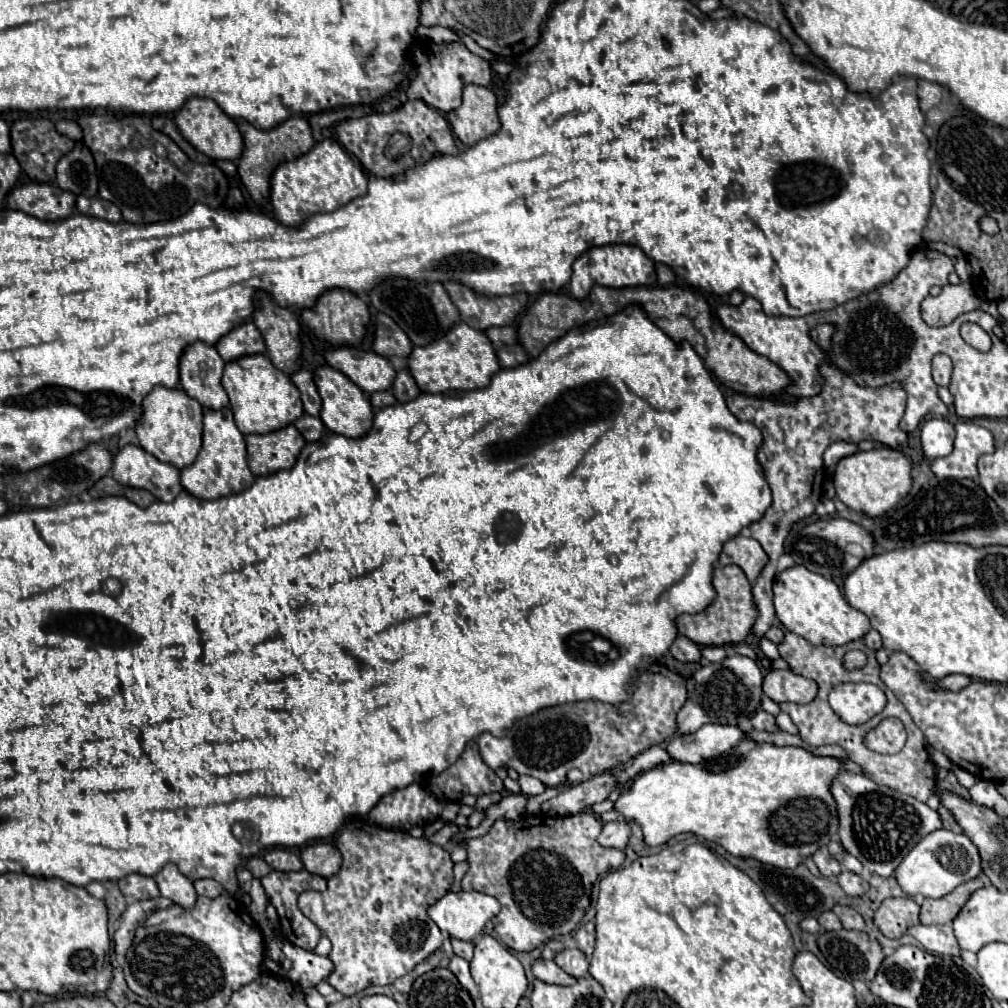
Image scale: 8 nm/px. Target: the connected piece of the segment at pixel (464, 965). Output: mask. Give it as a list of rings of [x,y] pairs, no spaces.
[[[453,957],[451,963],[449,963],[449,969],[455,973],[459,983],[471,993],[473,1001],[479,1005],[479,987],[477,987],[477,983],[473,981],[473,977],[469,973],[469,961],[465,961],[463,957]]]

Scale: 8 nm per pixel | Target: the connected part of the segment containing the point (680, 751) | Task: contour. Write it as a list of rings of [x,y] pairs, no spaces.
[[[703,725],[691,735],[675,735],[665,743],[671,759],[681,763],[701,763],[735,747],[743,731],[733,725]]]

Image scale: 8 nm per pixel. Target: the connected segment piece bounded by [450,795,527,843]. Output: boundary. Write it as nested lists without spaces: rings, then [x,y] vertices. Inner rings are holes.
[[[523,795],[503,797],[497,805],[491,805],[485,809],[485,817],[483,817],[479,827],[468,828],[465,832],[459,832],[450,841],[456,843],[463,838],[483,837],[495,819],[519,819],[519,817],[523,817],[525,815],[525,801],[527,801],[527,797],[523,797]]]

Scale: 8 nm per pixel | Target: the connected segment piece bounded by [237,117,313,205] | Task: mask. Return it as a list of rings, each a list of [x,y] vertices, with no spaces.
[[[289,117],[287,121],[279,123],[277,127],[269,129],[269,131],[255,129],[249,121],[239,121],[239,131],[245,139],[243,155],[237,161],[239,177],[245,185],[245,189],[249,191],[249,195],[253,197],[253,201],[259,203],[259,205],[267,205],[269,203],[269,193],[271,193],[271,175],[273,175],[273,171],[283,161],[297,159],[313,147],[313,135],[311,135],[309,121],[305,117]]]

